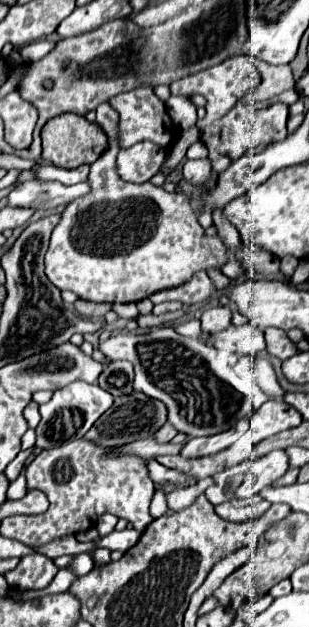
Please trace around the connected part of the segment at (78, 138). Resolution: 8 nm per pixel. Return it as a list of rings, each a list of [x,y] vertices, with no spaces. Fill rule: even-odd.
[[[71,113],[51,119],[49,125],[45,125],[41,137],[43,137],[43,159],[57,167],[65,167],[65,169],[75,169],[79,165],[91,165],[109,147],[107,135],[97,123],[89,123],[85,117],[71,115]]]

